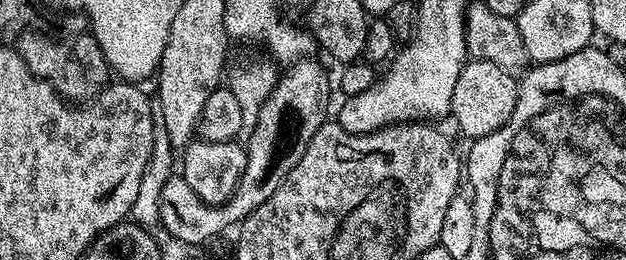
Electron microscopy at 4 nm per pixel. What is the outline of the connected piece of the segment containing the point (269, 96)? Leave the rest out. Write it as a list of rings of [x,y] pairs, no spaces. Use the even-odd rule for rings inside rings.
[[[314,58],[295,60],[277,77],[273,88],[264,96],[259,120],[248,139],[244,174],[224,204],[206,204],[184,182],[181,174],[173,174],[164,182],[159,194],[159,218],[161,230],[182,244],[206,244],[225,228],[241,225],[263,202],[272,198],[276,186],[288,178],[288,170],[300,162],[312,134],[327,123],[326,107],[330,104],[330,76],[314,61]]]

